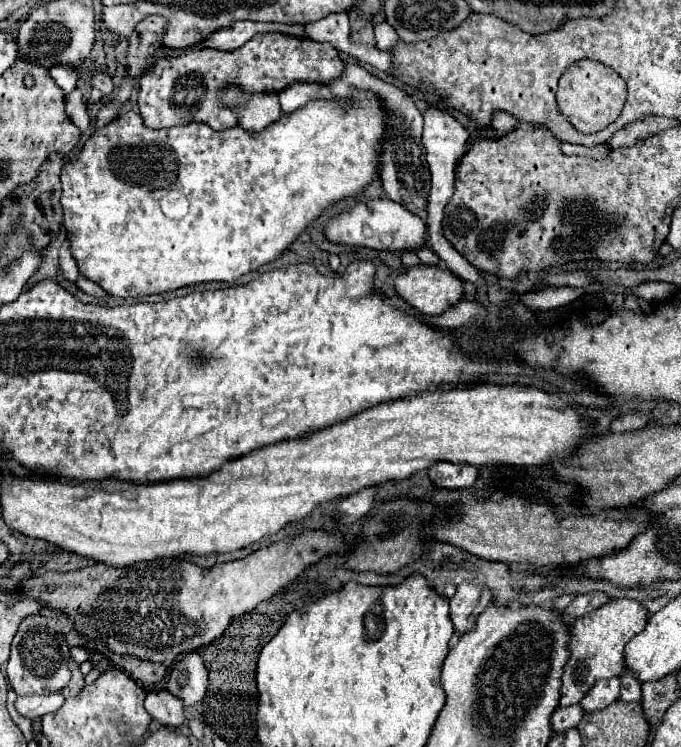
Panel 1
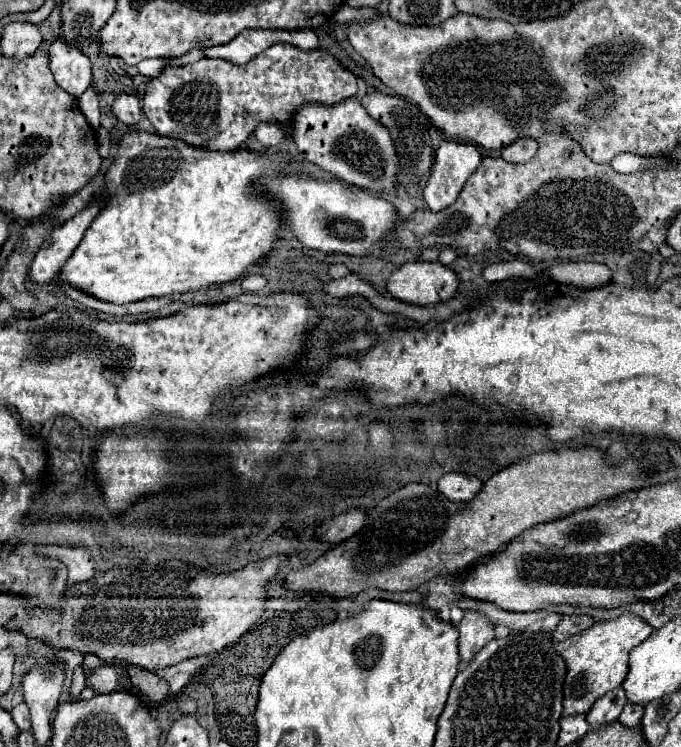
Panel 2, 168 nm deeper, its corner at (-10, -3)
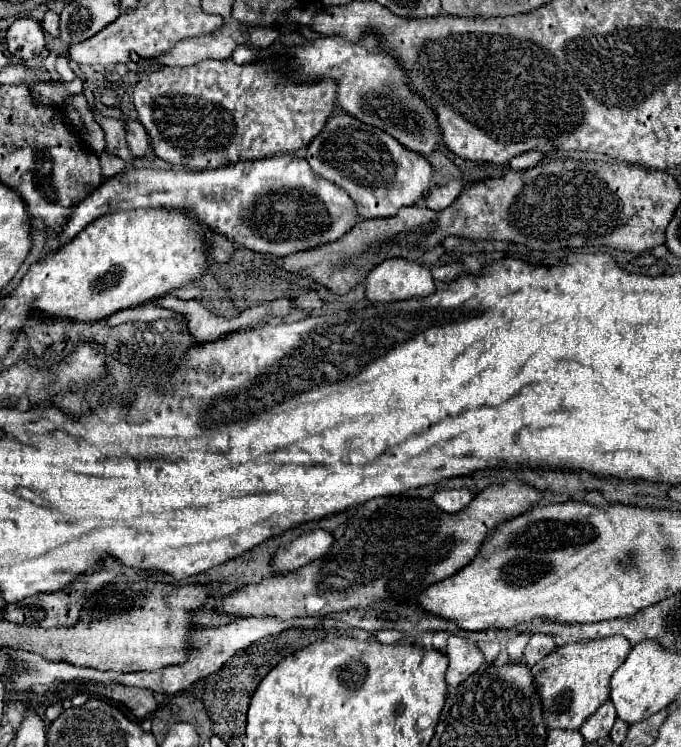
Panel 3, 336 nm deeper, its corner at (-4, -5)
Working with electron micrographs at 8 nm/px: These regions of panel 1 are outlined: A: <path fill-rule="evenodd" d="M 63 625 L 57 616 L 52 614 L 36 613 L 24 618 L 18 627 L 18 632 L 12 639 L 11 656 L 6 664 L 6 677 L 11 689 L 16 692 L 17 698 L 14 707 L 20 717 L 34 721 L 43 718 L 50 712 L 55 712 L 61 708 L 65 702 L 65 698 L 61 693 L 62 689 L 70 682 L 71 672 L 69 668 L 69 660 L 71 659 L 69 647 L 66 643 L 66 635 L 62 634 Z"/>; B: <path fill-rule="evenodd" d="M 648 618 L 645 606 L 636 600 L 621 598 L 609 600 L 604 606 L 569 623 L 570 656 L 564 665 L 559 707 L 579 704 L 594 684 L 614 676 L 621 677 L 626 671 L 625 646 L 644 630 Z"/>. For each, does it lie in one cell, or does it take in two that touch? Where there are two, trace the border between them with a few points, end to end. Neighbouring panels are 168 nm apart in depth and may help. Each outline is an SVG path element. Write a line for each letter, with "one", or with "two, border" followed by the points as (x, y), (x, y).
A: two, border (60, 692), (54, 691), (45, 694), (17, 696)
B: one

